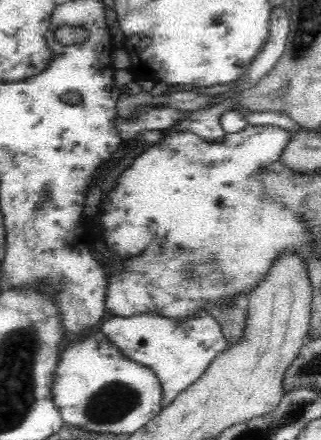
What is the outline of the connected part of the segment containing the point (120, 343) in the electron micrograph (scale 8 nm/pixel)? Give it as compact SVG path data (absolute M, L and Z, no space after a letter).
M142 314L129 318L112 316L106 317L100 323L100 326L102 334L104 334L111 344L120 350L120 354L124 355L124 358L134 360L135 363L152 368L152 371L155 372L156 378L162 387L162 409L172 404L182 391L185 391L188 387L196 383L204 374L206 368L210 367L210 363L212 363L212 360L220 351L224 351L226 347L230 347L230 342L225 338L220 324L210 314L200 314L185 322L166 319L158 316L158 314Z

